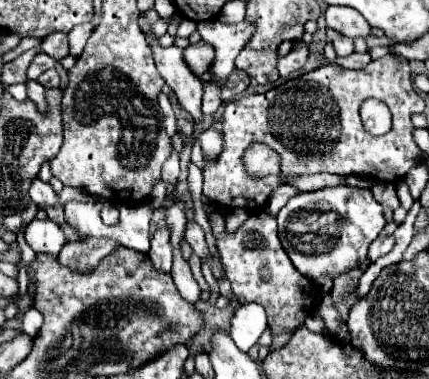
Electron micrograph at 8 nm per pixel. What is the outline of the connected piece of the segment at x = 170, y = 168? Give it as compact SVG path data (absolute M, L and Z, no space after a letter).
M172 151L170 159L164 163L164 167L162 167L162 179L164 179L166 187L174 185L172 181L178 179L178 153L176 151Z

